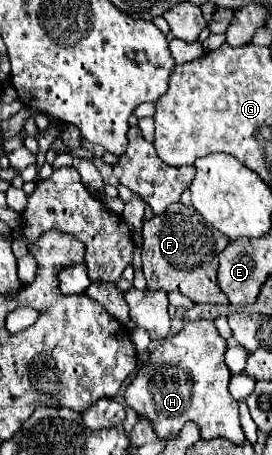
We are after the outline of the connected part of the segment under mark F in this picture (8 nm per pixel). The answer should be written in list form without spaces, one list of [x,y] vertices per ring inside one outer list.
[[[181,202],[171,204],[161,216],[143,224],[143,274],[149,290],[181,292],[197,304],[229,304],[217,286],[219,254],[227,246],[221,232],[215,232],[195,208]]]

